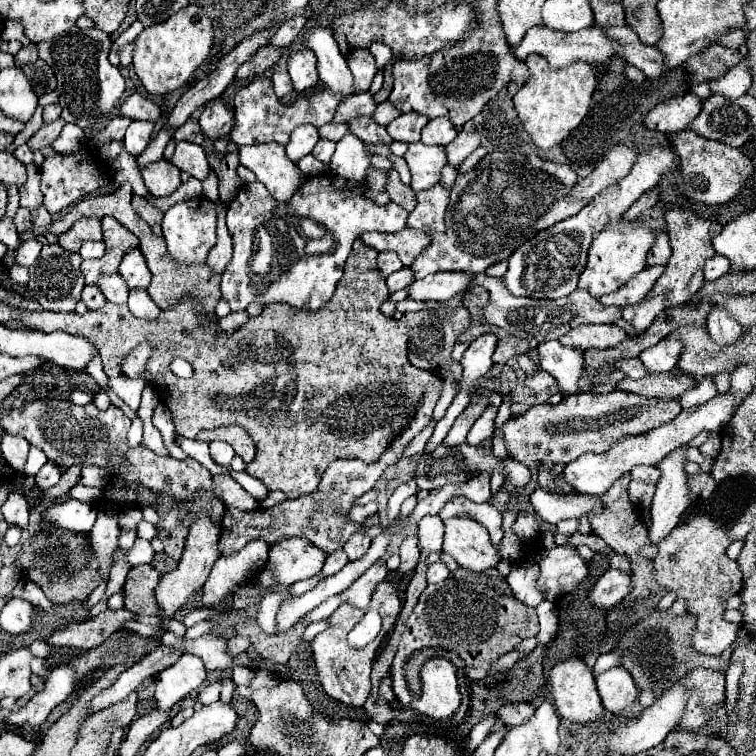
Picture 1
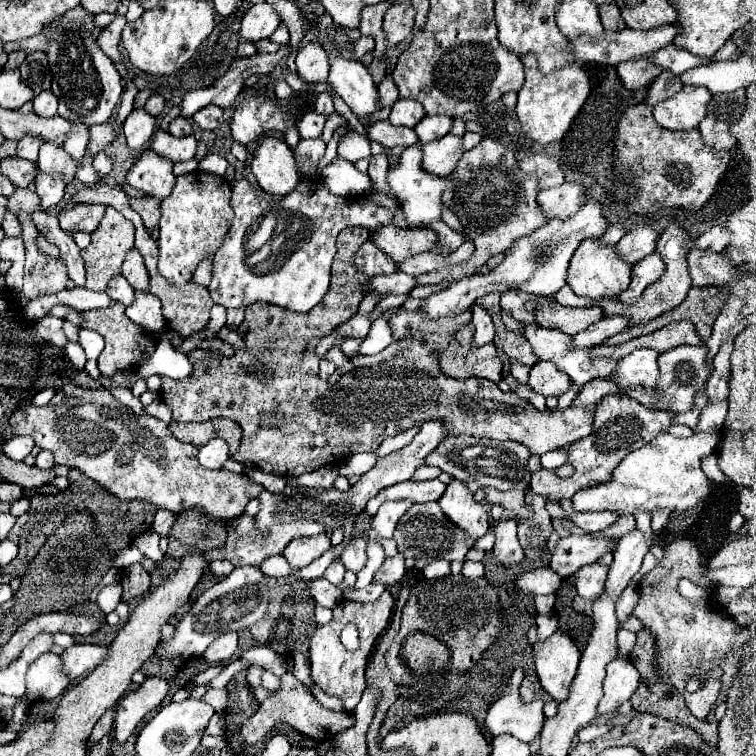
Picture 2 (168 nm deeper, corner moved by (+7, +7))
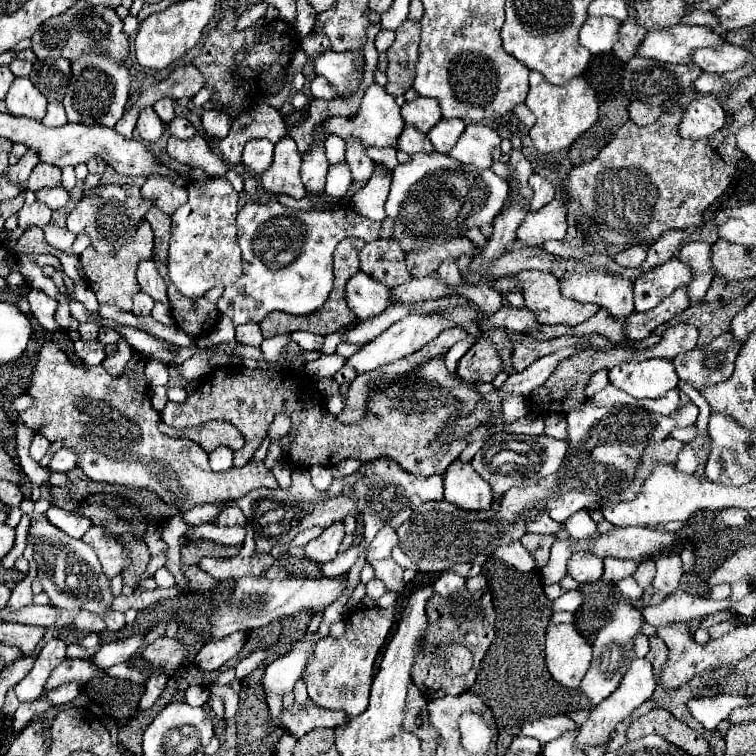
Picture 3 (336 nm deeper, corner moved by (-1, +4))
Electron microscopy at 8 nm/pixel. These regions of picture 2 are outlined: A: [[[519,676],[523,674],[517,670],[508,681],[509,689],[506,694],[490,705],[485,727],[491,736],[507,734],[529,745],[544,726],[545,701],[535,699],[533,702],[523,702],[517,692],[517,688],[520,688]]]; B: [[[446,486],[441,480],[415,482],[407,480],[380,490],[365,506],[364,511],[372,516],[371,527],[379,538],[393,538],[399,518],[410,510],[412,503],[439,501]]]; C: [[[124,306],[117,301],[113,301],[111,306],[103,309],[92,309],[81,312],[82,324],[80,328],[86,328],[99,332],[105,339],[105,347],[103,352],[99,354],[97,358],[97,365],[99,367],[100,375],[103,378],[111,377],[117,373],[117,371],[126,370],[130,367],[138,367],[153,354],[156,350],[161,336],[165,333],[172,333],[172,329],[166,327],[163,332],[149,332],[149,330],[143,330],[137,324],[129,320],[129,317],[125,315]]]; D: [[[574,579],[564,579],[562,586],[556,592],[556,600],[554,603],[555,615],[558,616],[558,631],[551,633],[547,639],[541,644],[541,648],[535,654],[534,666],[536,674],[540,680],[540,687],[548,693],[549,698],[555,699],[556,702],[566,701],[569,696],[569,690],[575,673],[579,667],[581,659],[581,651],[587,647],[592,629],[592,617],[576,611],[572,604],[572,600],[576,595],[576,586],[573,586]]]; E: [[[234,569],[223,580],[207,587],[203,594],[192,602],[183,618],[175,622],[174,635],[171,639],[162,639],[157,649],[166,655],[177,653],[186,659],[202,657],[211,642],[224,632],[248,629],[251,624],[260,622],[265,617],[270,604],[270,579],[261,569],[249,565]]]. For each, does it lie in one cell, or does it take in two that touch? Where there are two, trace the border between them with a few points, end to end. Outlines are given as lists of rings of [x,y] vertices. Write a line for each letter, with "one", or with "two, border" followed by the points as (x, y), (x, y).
A: one
B: two, border (411, 503), (405, 499), (385, 501), (372, 517)
C: one
D: two, border (558, 631), (561, 630), (566, 633), (580, 651)
E: one

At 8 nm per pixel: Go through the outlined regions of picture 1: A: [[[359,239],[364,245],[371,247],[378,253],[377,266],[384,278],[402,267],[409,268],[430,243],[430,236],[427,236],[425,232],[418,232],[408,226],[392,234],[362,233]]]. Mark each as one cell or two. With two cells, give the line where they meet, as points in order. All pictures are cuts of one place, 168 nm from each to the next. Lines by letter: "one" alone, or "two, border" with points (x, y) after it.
A: two, border (378, 253), (380, 251), (393, 250), (404, 266)

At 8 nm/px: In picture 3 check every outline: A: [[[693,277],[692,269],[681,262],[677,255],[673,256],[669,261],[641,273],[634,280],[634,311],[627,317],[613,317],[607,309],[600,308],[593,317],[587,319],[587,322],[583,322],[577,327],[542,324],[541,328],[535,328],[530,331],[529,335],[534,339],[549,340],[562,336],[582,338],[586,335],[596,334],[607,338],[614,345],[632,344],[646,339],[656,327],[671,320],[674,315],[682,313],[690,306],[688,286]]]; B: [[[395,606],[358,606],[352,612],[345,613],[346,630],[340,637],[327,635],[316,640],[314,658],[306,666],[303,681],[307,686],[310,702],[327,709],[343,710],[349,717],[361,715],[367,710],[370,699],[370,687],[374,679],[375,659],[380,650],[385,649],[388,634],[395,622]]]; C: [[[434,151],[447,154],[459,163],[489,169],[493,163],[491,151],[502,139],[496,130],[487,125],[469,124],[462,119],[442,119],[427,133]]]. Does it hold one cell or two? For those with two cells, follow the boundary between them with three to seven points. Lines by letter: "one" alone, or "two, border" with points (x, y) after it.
A: two, border (687, 286), (678, 286), (654, 307), (646, 311), (634, 311)
B: one
C: two, border (466, 126), (457, 140), (447, 153)

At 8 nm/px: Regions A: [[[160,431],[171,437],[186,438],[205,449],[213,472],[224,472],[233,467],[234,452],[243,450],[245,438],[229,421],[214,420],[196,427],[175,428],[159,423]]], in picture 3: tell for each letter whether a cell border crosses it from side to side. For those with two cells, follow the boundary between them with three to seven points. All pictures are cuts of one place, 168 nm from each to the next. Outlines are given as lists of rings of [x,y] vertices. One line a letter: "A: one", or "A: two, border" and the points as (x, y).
A: two, border (233, 452), (226, 445), (222, 445), (207, 453)

